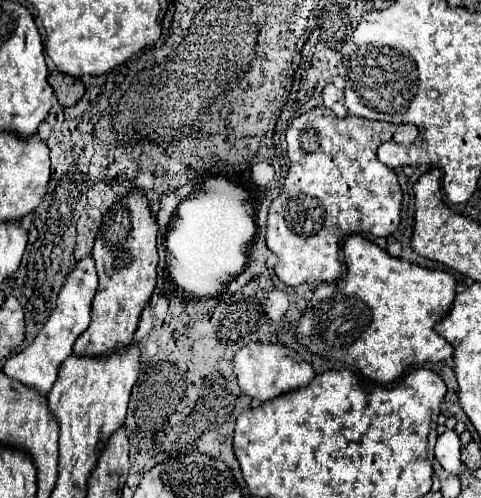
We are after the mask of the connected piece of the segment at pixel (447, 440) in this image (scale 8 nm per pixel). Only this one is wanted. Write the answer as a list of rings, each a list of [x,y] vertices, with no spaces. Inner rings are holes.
[[[447,430],[445,434],[439,436],[437,446],[435,446],[435,460],[451,474],[459,476],[461,472],[465,472],[465,464],[461,462],[461,444],[459,444],[459,436],[455,430]]]

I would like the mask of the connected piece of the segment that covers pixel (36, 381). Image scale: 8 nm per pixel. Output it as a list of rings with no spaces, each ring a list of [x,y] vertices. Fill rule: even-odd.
[[[85,256],[69,272],[65,284],[59,290],[57,306],[51,312],[51,316],[47,318],[47,322],[41,326],[41,330],[37,332],[35,340],[25,350],[13,354],[5,362],[3,372],[15,380],[21,380],[25,386],[37,388],[41,394],[45,394],[45,392],[49,394],[51,386],[57,380],[57,370],[59,370],[61,362],[67,356],[71,356],[77,336],[83,330],[87,330],[87,326],[91,322],[91,300],[93,300],[95,292],[97,292],[97,270],[95,270],[91,256]]]

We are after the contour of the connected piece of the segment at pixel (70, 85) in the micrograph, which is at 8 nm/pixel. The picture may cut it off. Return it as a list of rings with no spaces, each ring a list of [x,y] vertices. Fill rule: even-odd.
[[[53,70],[47,76],[47,80],[53,86],[55,96],[57,96],[61,106],[75,106],[81,100],[83,92],[85,92],[85,84],[81,82],[81,78],[67,76],[67,74],[59,72],[59,70]]]

